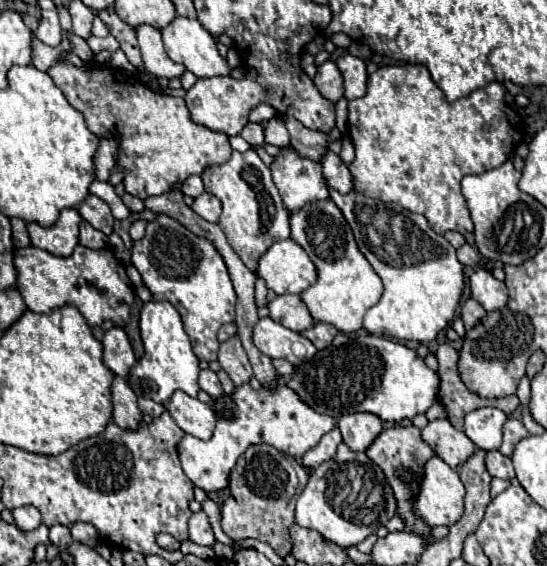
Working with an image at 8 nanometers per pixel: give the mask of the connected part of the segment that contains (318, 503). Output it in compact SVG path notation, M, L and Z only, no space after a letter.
M341 443L335 459L325 461L317 469L313 469L307 487L297 497L295 521L305 529L319 531L335 545L359 545L389 521L383 471L365 453L355 453L345 443Z

